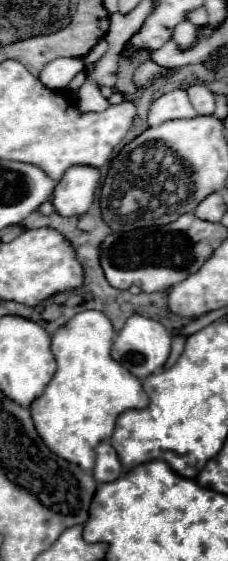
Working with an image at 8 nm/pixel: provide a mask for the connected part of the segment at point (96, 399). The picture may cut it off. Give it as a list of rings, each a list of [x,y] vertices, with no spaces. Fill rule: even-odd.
[[[99,310],[75,314],[51,338],[57,372],[43,394],[31,404],[35,428],[47,448],[87,472],[91,472],[95,464],[93,450],[101,440],[111,438],[117,416],[125,410],[145,408],[149,404],[141,380],[111,358],[113,338],[115,330],[109,318]]]

